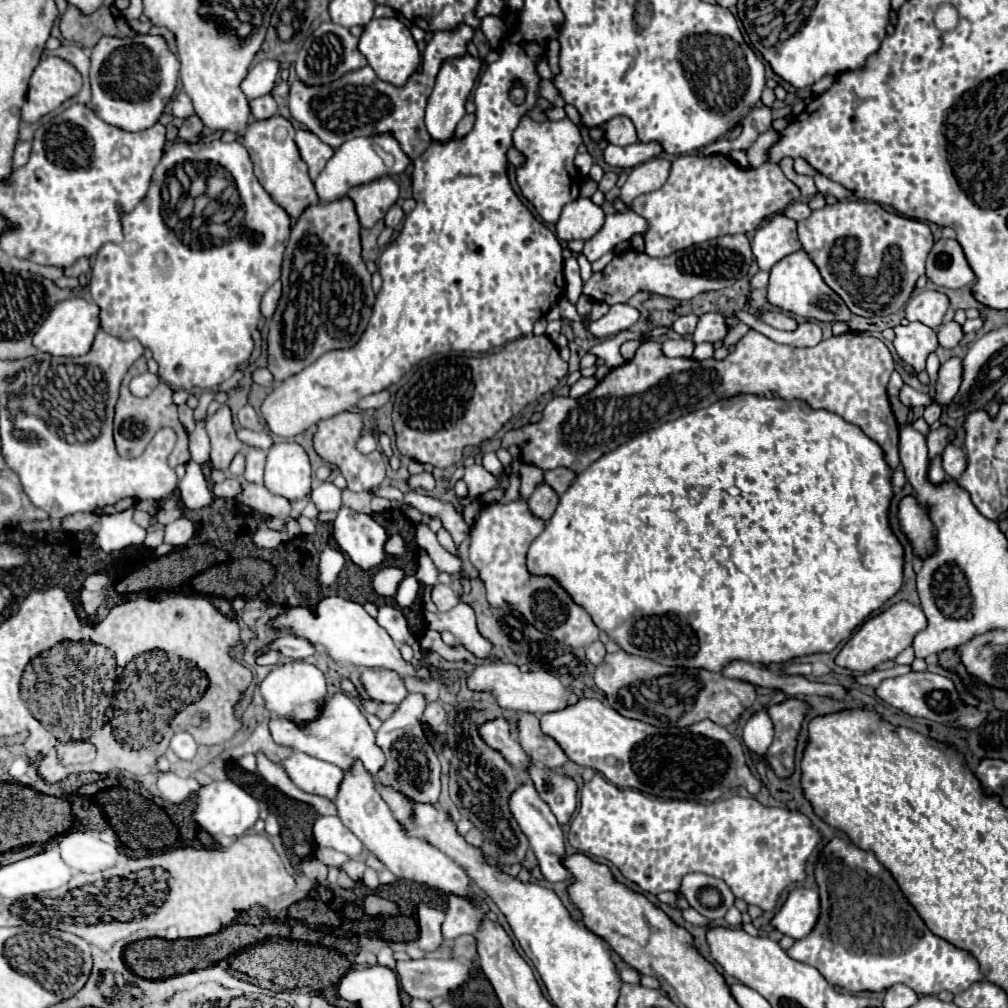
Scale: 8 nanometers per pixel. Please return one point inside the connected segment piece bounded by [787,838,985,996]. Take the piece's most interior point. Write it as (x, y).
(869, 937)

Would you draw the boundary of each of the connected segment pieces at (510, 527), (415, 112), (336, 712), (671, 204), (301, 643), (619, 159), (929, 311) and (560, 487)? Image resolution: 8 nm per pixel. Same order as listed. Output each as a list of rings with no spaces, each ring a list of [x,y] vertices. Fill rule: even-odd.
[[[521,496],[509,504],[485,504],[481,506],[479,518],[469,534],[469,560],[477,568],[487,592],[487,600],[493,608],[517,610],[539,632],[549,634],[567,646],[585,648],[599,638],[599,628],[587,610],[579,606],[553,576],[535,576],[525,566],[527,548],[543,532],[543,528],[545,520],[537,518],[529,510],[527,500]]]
[[[459,24],[455,30],[435,32],[423,52],[420,71],[415,72],[403,88],[395,88],[393,84],[379,80],[369,66],[347,72],[341,78],[319,86],[309,86],[301,80],[295,80],[289,92],[289,112],[297,122],[307,126],[307,130],[311,130],[331,148],[337,148],[341,146],[341,142],[347,142],[349,138],[355,136],[393,132],[393,136],[401,142],[403,152],[409,154],[411,160],[415,160],[431,144],[431,136],[425,128],[423,116],[425,116],[427,98],[433,90],[437,70],[441,68],[441,62],[445,58],[465,54],[467,52],[465,44],[471,38],[473,38],[473,28],[467,24]]]
[[[337,692],[335,696],[327,698],[327,704],[321,708],[321,718],[307,724],[305,728],[299,728],[297,724],[285,722],[281,718],[273,718],[269,728],[271,728],[271,734],[277,744],[289,746],[293,750],[305,750],[307,754],[333,762],[343,770],[347,770],[351,766],[351,762],[355,758],[359,758],[371,774],[377,774],[377,770],[381,768],[381,762],[385,762],[385,758],[381,758],[381,750],[377,750],[375,732],[369,728],[361,708],[343,692]]]
[[[723,154],[679,156],[671,166],[665,186],[637,196],[631,202],[631,210],[649,222],[645,252],[649,256],[671,256],[693,244],[725,234],[755,232],[765,218],[783,212],[799,196],[799,188],[785,178],[777,164],[741,170]]]
[[[289,634],[289,636],[283,636],[283,638],[275,640],[269,646],[269,650],[271,648],[279,650],[283,656],[289,656],[293,660],[303,660],[303,658],[315,654],[315,646],[309,640],[305,640],[301,636],[295,636],[295,634]]]
[[[635,142],[629,146],[613,146],[609,144],[603,150],[603,158],[609,166],[617,166],[617,168],[635,168],[643,162],[647,162],[649,158],[659,156],[663,150],[661,146],[657,146],[657,142],[651,144],[643,144],[643,142]]]
[[[925,290],[911,298],[905,316],[909,322],[919,320],[931,328],[937,328],[945,316],[947,308],[949,308],[949,298],[943,292]]]
[[[569,468],[547,470],[547,472],[545,472],[543,482],[549,482],[549,484],[551,484],[551,486],[557,490],[557,494],[563,494],[563,492],[565,492],[565,490],[571,486],[573,476],[575,476],[575,472],[573,472],[573,470],[569,470]]]

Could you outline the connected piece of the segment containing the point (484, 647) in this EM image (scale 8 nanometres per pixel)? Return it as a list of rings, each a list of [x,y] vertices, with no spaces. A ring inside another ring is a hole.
[[[459,600],[459,604],[449,612],[425,611],[423,618],[428,628],[439,632],[445,632],[445,630],[451,632],[459,640],[459,644],[465,646],[475,658],[479,660],[491,658],[493,644],[479,634],[475,624],[475,612],[469,604],[463,604]]]

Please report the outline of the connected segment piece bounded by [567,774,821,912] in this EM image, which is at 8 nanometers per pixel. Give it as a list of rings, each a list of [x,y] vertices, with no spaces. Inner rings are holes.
[[[595,774],[581,790],[581,810],[571,822],[567,840],[577,852],[613,862],[625,878],[651,894],[677,894],[685,874],[703,872],[721,878],[747,904],[771,912],[784,888],[807,878],[805,864],[821,836],[805,814],[769,808],[751,796],[715,802],[671,800],[617,788]]]

